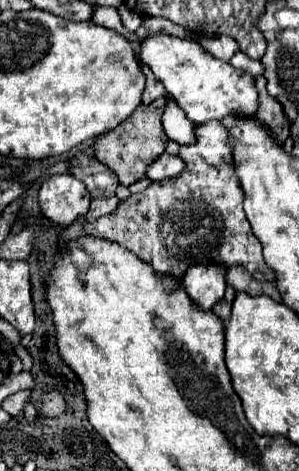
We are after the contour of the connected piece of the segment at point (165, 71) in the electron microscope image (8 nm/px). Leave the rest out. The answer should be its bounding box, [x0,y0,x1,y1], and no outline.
[139,30,257,124]

